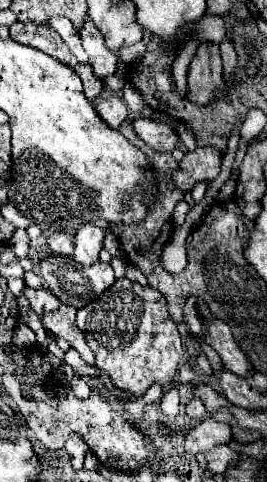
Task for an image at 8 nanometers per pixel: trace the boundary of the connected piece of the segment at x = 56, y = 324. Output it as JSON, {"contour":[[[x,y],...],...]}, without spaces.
{"contour":[[[60,305],[58,311],[44,313],[42,323],[48,331],[54,331],[54,335],[66,339],[80,353],[80,357],[86,361],[86,365],[96,367],[94,353],[88,347],[88,343],[84,341],[84,333],[80,333],[80,329],[76,327],[76,307]]]}

